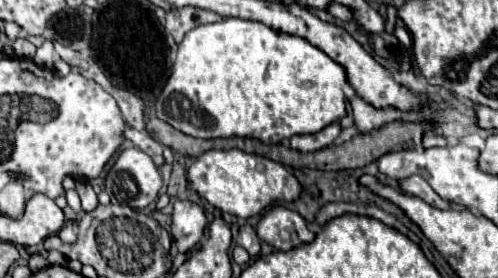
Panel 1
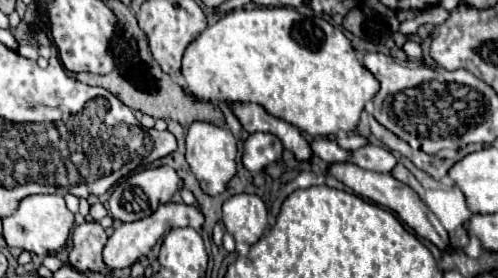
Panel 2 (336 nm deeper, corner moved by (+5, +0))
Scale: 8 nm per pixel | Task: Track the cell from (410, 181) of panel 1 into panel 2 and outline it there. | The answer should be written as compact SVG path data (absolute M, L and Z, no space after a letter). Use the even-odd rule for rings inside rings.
M365 144L365 146L351 152L351 162L365 168L365 170L375 170L375 172L387 174L397 164L397 158L383 146Z

